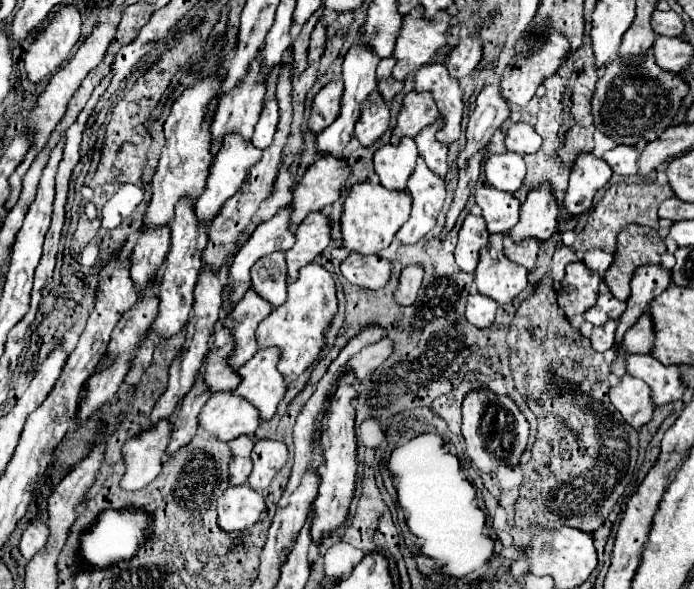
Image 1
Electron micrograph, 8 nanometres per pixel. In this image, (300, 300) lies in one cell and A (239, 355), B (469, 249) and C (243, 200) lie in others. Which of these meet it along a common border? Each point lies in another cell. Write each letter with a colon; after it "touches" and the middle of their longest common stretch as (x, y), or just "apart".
A: touches (257, 326)
B: apart
C: apart

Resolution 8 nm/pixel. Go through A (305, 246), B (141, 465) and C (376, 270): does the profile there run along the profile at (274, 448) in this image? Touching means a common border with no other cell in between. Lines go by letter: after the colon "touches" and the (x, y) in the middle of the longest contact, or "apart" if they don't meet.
A: apart
B: apart
C: apart

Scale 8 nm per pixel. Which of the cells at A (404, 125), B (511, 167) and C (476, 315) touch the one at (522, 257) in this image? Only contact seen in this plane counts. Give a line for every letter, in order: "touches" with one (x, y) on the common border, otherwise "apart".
A: apart
B: apart
C: apart

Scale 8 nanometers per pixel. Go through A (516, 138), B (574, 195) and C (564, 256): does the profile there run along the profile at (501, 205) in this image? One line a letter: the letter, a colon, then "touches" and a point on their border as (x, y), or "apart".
A: apart
B: apart
C: apart

